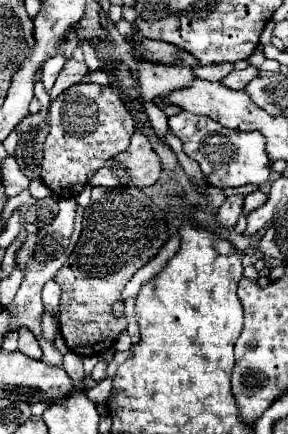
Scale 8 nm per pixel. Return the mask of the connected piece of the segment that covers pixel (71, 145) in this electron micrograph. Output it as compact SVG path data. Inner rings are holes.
M73 84L51 104L51 132L43 146L43 184L59 198L75 198L89 172L97 172L109 158L121 154L135 132L135 122L109 86Z

